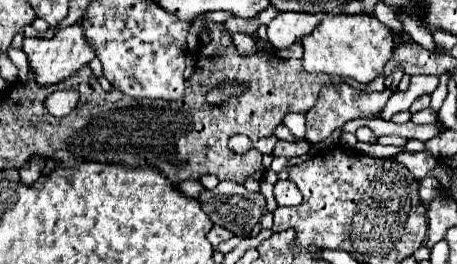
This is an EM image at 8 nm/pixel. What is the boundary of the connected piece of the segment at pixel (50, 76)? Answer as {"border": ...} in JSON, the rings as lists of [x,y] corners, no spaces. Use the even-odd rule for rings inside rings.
{"border":[[[74,24],[74,26],[68,26],[68,28],[60,28],[54,34],[54,38],[50,38],[50,40],[24,38],[22,50],[28,56],[28,64],[32,68],[32,74],[34,74],[34,80],[36,80],[38,86],[52,86],[52,84],[58,84],[58,82],[74,76],[84,64],[90,64],[90,60],[94,58],[92,48],[88,46],[88,42],[84,42],[80,24]]]}

